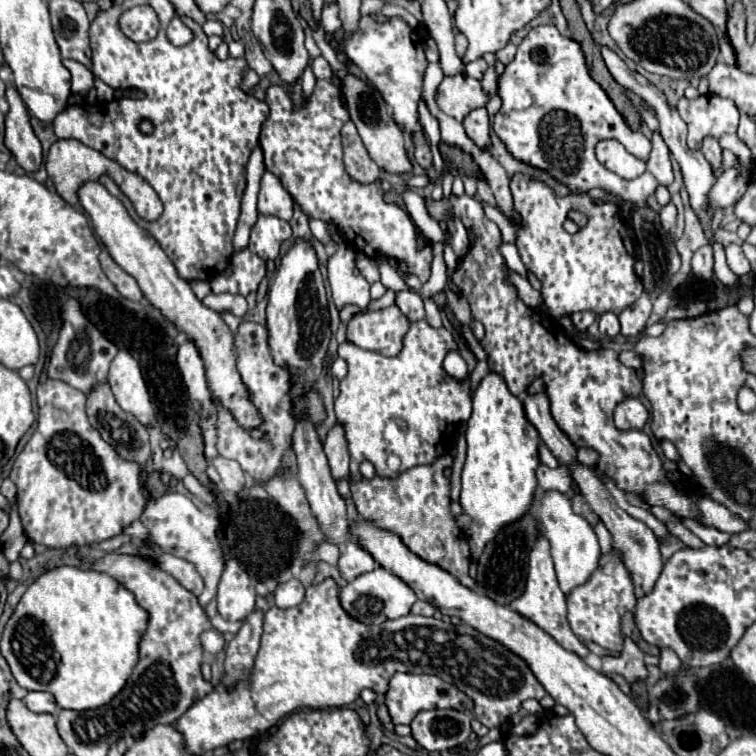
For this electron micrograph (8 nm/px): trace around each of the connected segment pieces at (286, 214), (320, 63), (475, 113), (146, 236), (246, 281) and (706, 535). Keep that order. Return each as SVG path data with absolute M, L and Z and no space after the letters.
M265 172L261 178L259 190L259 214L277 216L283 220L291 220L293 216L293 200L289 192L281 186L279 178L271 172Z
M319 56L319 58L315 58L315 60L313 60L313 74L315 74L317 78L327 78L327 76L333 76L331 66L329 66L329 62L327 62L323 56Z
M477 108L477 110L471 110L465 120L463 120L463 126L465 126L465 132L467 136L481 148L487 148L489 146L489 118L487 118L487 110L485 108Z
M87 182L87 184L83 184L83 188L79 190L79 202L81 202L83 210L89 214L91 222L93 222L93 226L95 226L95 232L99 234L101 242L109 248L111 258L113 258L127 274L131 274L131 276L137 280L137 284L139 284L139 288L141 288L141 292L143 292L143 296L151 302L151 306L155 306L155 308L157 308L179 332L183 332L183 334L197 346L197 350L199 350L199 354L201 354L201 358L203 358L203 364L205 364L205 376L207 376L209 392L219 400L219 404L221 404L225 410L229 410L229 412L233 414L233 418L237 420L237 424L239 424L241 428L245 428L245 430L249 432L249 436L253 436L253 438L263 438L263 436L265 436L265 430L261 430L261 426L263 426L263 416L261 416L261 412L257 410L257 406L253 404L251 392L249 392L249 388L245 386L245 382L243 382L243 378L241 378L241 374L239 374L239 370L237 370L235 332L225 324L221 312L215 312L215 310L207 308L207 306L195 296L195 292L191 290L191 284L179 276L175 264L173 264L173 262L169 260L169 256L163 252L163 248L159 246L159 242L157 242L147 230L139 228L139 226L131 220L131 216L127 214L125 206L123 206L115 196L111 196L99 182Z
M243 248L233 254L231 258L231 274L219 274L211 280L211 288L215 294L241 294L247 296L257 290L259 282L267 274L265 260L253 254L249 248Z
M683 520L683 524L685 524L691 532L695 532L705 544L727 544L727 542L731 540L731 536L733 536L733 534L721 532L721 530L717 530L717 528L701 526L699 522L693 522L693 520Z

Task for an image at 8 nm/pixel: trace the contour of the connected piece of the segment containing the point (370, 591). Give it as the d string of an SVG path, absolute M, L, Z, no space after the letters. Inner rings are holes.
M375 568L359 578L355 578L353 582L347 582L341 590L339 590L339 600L343 610L359 620L361 624L373 626L373 624L383 624L385 620L395 620L401 616L407 616L411 612L415 598L415 592L397 576L393 576L391 572L387 572L385 568Z

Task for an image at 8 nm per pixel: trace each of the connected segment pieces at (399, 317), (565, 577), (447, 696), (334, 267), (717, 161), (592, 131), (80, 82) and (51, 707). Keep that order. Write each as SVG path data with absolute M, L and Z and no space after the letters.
M389 306L365 316L355 316L347 326L347 340L359 348L393 356L401 348L401 338L409 328L409 320L399 308Z
M545 492L537 506L537 516L543 528L543 536L551 544L551 558L555 564L555 572L559 578L559 586L565 594L569 594L573 588L585 584L591 574L599 568L599 542L593 532L593 528L583 520L581 516L573 514L569 496L561 492Z
M395 672L389 680L385 704L389 708L393 724L409 724L419 710L431 710L431 708L455 708L461 712L473 712L473 700L465 692L461 692L457 686L453 686L433 674Z
M343 242L327 264L331 294L337 309L342 309L347 304L367 306L371 302L369 282L363 276L355 276L353 254L353 248Z
M707 138L707 140L703 142L701 152L703 152L703 156L707 158L707 162L711 164L711 168L715 168L715 170L721 168L721 146L719 146L717 140Z
M555 24L537 26L523 38L513 62L507 64L499 78L497 94L503 106L495 114L493 130L505 142L507 150L517 160L547 170L559 182L567 184L571 192L603 188L615 198L643 206L645 198L659 186L651 172L643 172L635 180L625 180L601 166L595 158L595 144L603 138L615 138L627 152L647 162L651 140L625 124L603 88L589 76L581 46L573 38L559 34Z
M63 60L63 64L67 66L67 70L71 72L71 90L77 92L77 94L87 94L95 82L95 76L93 72L83 66L81 62L75 62L75 60Z
M29 692L25 696L25 704L31 712L49 712L53 716L57 716L61 712L61 708L55 704L53 694L49 694L49 692Z

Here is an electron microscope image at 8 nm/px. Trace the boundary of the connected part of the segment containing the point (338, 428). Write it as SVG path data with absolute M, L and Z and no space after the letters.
M337 422L329 432L327 432L327 440L323 444L329 466L331 466L331 474L335 480L339 478L347 478L349 476L349 450L347 450L347 438L345 438L345 426L341 422Z

